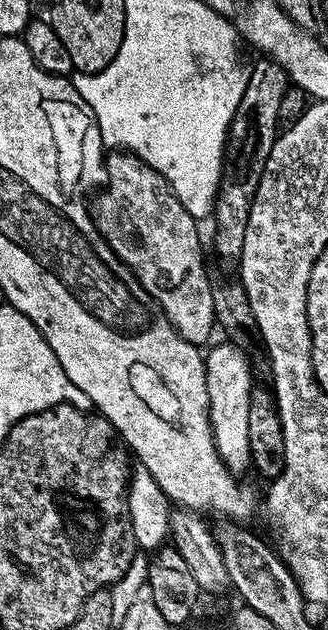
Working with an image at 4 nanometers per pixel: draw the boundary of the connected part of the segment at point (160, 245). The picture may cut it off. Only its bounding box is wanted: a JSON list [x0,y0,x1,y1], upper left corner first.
[92,152,217,348]

